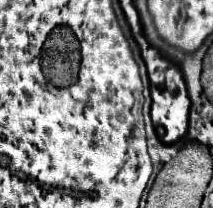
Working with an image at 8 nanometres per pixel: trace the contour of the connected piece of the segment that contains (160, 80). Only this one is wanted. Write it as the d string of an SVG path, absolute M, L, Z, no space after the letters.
M155 49L143 51L143 59L145 59L147 65L153 67L153 69L147 69L147 71L149 71L149 83L151 83L151 99L153 99L151 119L153 119L153 125L155 125L155 133L163 143L173 145L187 135L187 127L189 127L189 105L191 105L191 101L187 97L187 87L185 87L183 75L173 63L165 61L159 55L159 51L155 51Z

